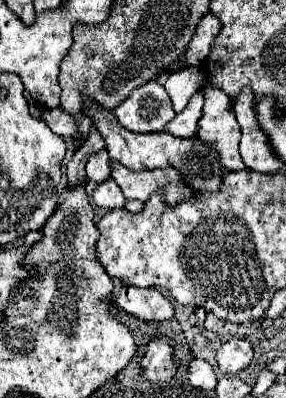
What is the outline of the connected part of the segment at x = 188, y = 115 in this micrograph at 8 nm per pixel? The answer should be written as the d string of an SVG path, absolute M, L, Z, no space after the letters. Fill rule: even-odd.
M195 93L187 107L167 125L167 133L175 135L175 137L193 137L197 133L197 123L201 117L201 107L203 107L203 95Z

